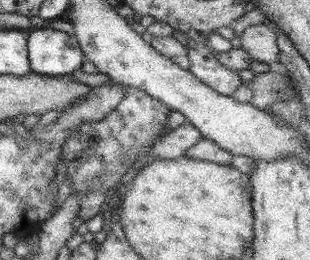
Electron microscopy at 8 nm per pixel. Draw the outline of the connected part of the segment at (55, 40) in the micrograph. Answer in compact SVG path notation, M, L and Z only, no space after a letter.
M51 27L28 32L28 57L32 72L63 77L80 71L84 52L73 35Z

